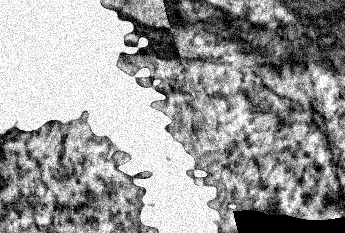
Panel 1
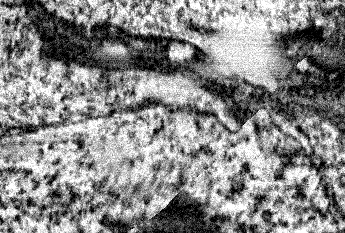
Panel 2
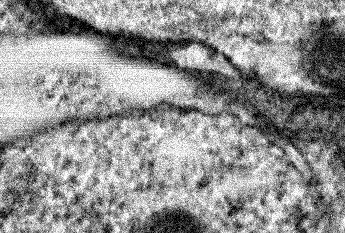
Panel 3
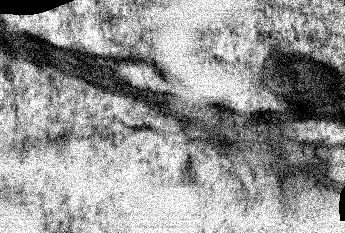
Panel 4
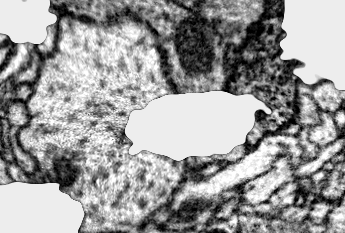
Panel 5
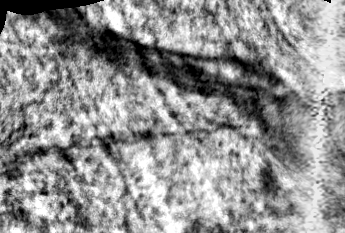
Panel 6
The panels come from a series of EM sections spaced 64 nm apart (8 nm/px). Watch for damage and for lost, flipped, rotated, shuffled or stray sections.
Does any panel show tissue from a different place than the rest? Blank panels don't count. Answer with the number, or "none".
5

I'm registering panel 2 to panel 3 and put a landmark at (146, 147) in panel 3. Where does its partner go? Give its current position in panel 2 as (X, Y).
(131, 144)

